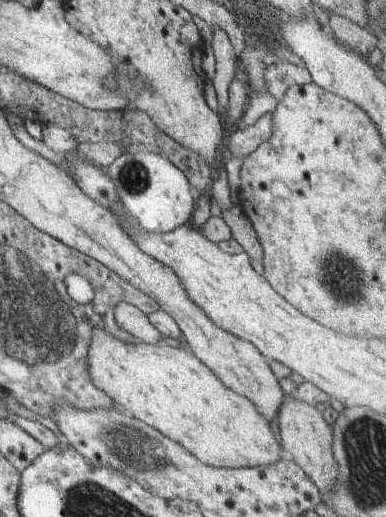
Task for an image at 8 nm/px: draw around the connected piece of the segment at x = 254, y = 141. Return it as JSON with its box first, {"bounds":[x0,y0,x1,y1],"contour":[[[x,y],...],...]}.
{"bounds":[225,114,273,157],"contour":[[[273,114],[264,116],[258,122],[246,126],[246,128],[235,128],[233,134],[227,138],[230,140],[230,148],[225,150],[226,157],[251,156],[256,148],[273,135]]]}

